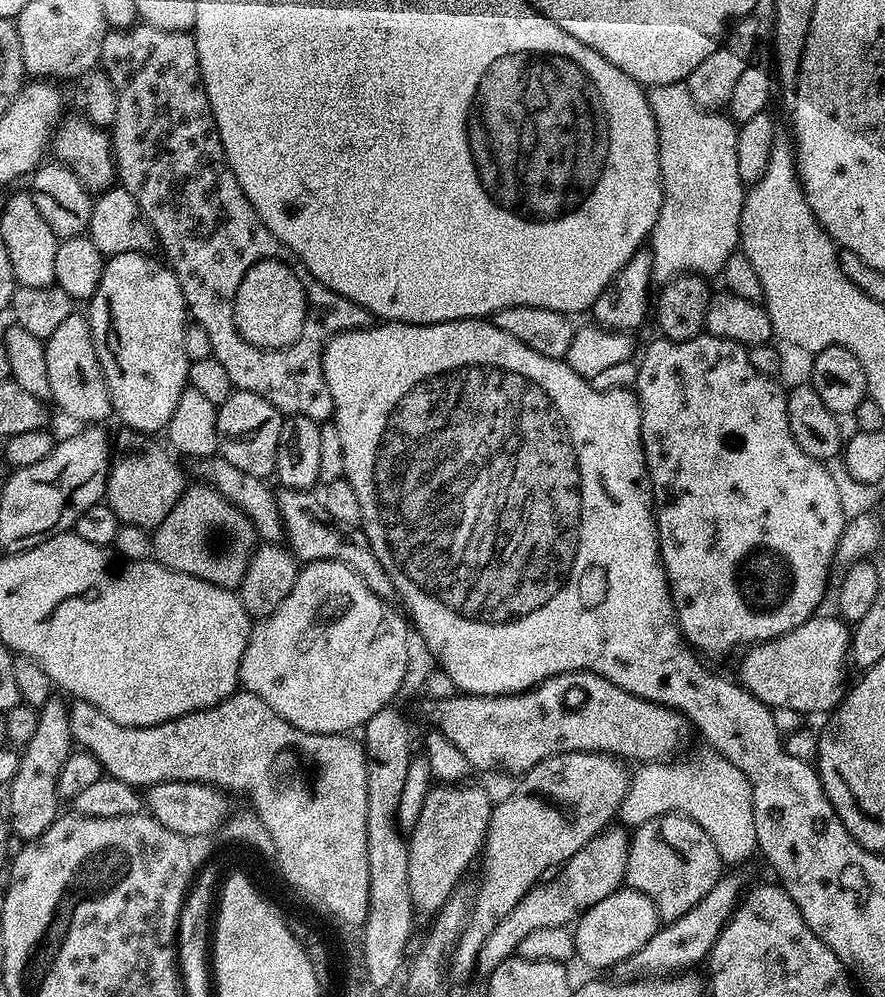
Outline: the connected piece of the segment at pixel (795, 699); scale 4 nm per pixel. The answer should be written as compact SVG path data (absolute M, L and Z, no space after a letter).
M814 615L806 622L802 622L802 626L798 626L786 634L751 645L745 651L748 653L740 660L739 683L773 710L785 708L801 714L807 714L807 712L831 713L836 705L844 699L846 691L844 679L848 676L848 668L850 669L851 642L852 634L849 625L841 620L839 615Z

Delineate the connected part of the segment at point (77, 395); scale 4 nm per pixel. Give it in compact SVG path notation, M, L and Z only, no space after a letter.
M73 314L65 318L62 326L50 334L45 343L46 374L50 378L51 403L56 403L72 420L81 420L81 425L96 426L107 416L113 415L104 371L94 350L94 338L88 325L87 315Z

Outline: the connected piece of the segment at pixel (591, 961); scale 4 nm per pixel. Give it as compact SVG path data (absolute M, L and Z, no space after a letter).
M621 886L610 898L602 898L602 902L594 902L585 912L580 913L574 924L572 937L576 947L576 956L588 968L615 969L616 965L624 963L662 927L662 921L654 902L646 898L638 890Z

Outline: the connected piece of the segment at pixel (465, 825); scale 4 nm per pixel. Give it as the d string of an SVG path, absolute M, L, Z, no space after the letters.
M473 782L459 784L440 784L429 788L426 802L422 804L422 814L418 814L418 822L407 837L409 850L409 890L410 898L417 913L435 914L440 907L452 897L452 893L461 887L464 875L472 864L472 859L481 855L484 839L488 833L490 814L494 807L493 797L488 797L484 788Z

